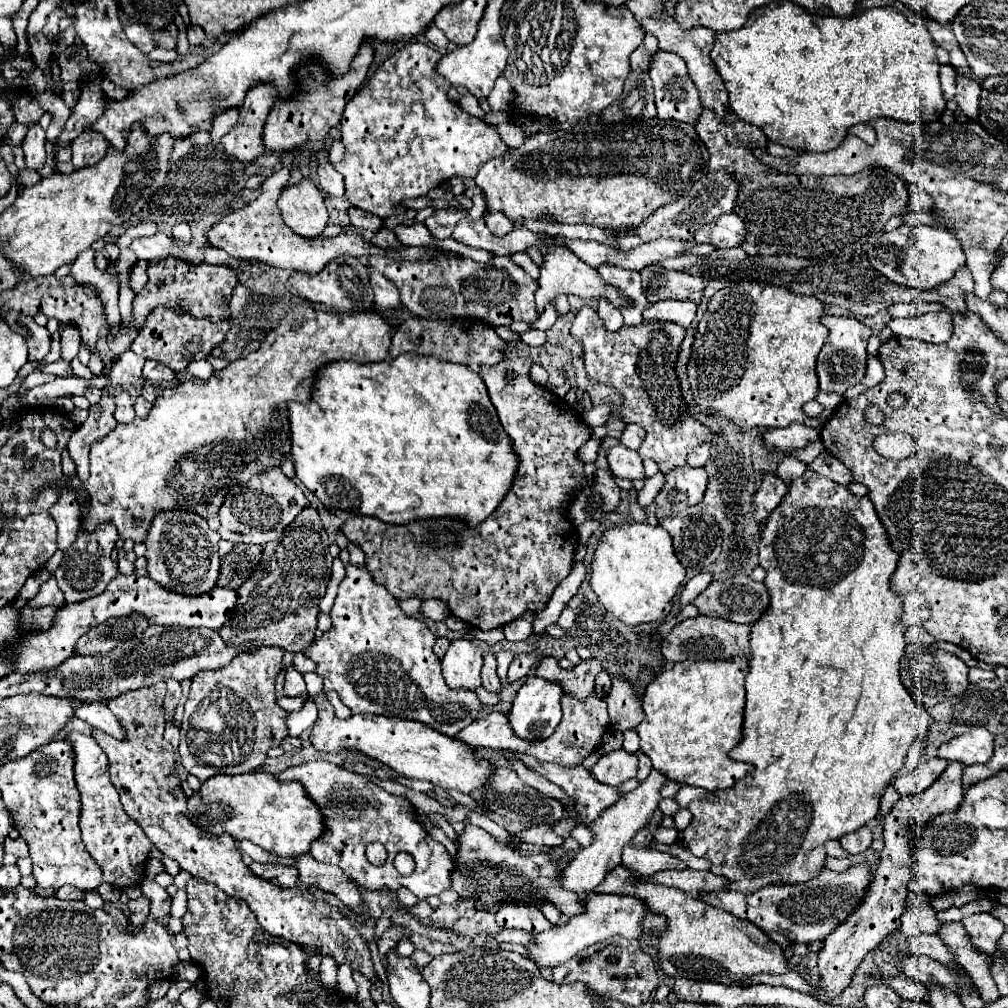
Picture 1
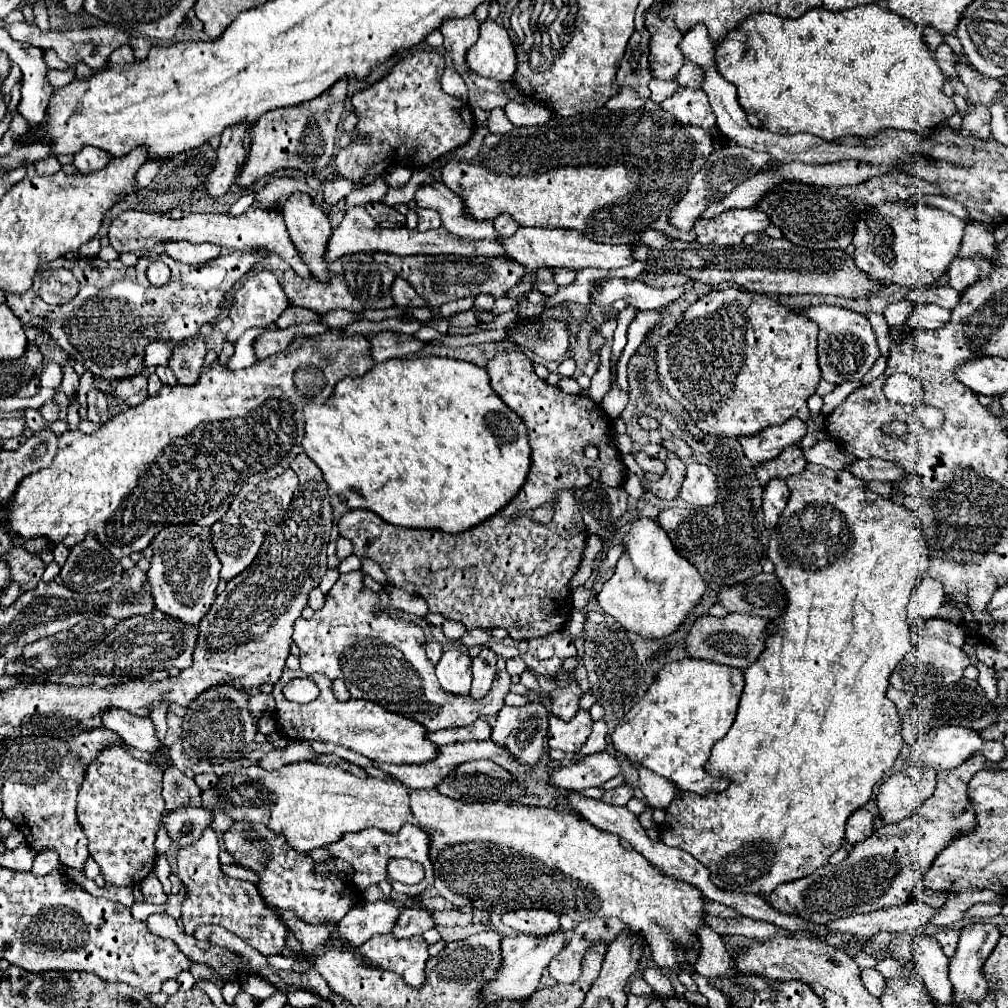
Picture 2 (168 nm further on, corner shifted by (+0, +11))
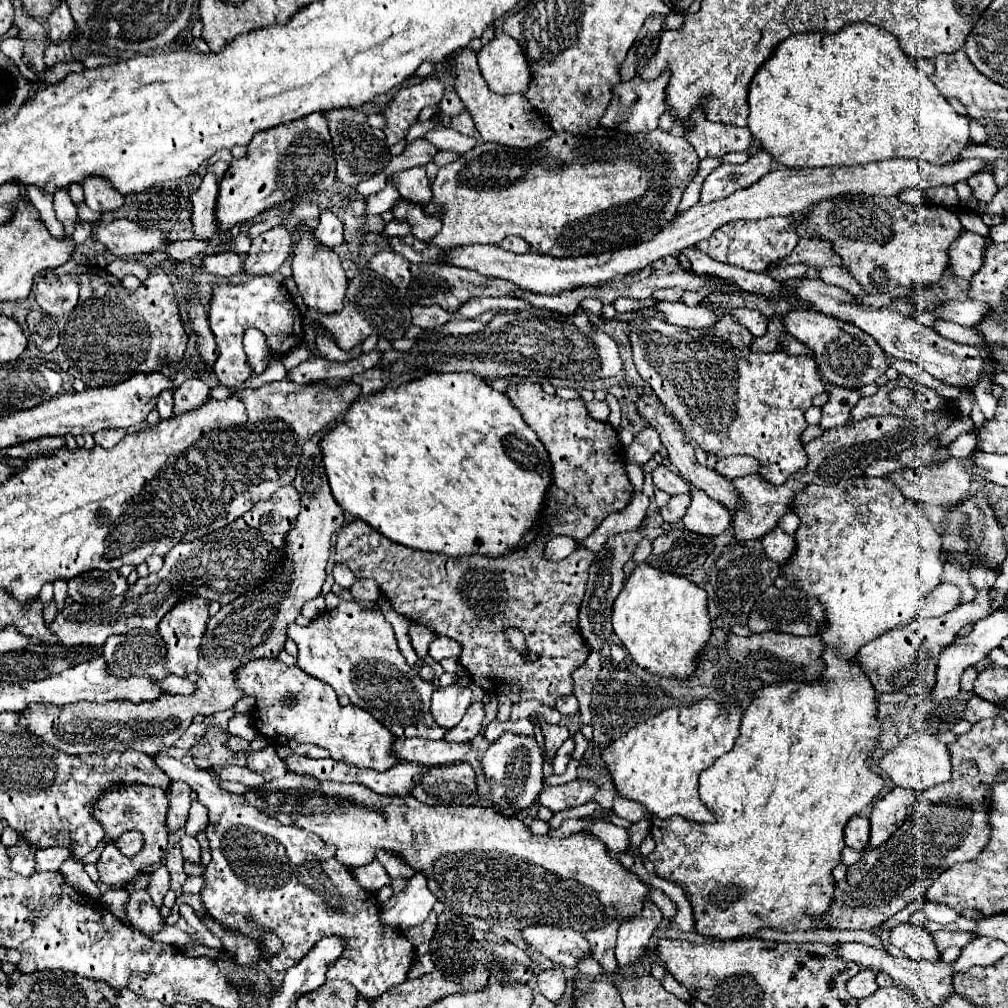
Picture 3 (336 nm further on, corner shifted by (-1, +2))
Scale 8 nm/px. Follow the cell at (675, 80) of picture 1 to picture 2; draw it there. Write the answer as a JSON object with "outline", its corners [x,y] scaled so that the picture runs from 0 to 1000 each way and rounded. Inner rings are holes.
{"outline":[[[673,88],[671,94],[657,102],[657,108],[669,114],[677,124],[694,126],[702,134],[708,134],[712,130],[710,116],[706,114],[702,96],[696,88]]]}

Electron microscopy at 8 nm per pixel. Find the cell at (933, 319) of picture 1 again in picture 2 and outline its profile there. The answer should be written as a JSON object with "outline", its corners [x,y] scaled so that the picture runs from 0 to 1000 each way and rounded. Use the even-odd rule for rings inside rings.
{"outline":[[[911,303],[907,313],[899,318],[905,326],[933,326],[942,318],[942,309],[927,303]]]}

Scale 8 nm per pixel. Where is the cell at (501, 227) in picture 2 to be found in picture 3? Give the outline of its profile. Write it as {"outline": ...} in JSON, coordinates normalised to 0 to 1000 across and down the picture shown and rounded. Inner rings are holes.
{"outline":[[[503,234],[503,238],[497,240],[497,246],[499,246],[499,248],[513,250],[513,252],[525,250],[525,242],[523,242],[519,236],[513,236],[513,234]]]}

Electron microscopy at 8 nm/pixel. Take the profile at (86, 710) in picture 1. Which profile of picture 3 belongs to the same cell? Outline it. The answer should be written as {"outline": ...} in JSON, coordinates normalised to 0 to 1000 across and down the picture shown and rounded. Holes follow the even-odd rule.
{"outline":[[[170,740],[170,742],[164,742],[164,746],[156,746],[156,748],[150,750],[150,752],[154,752],[154,758],[158,758],[158,762],[160,762],[170,774],[182,774],[182,776],[186,776],[186,778],[189,780],[189,784],[195,786],[197,796],[207,802],[205,831],[207,831],[207,839],[209,839],[211,853],[209,853],[209,857],[207,857],[205,865],[203,865],[203,873],[205,873],[205,875],[203,875],[203,879],[201,879],[201,883],[199,883],[199,889],[201,889],[203,901],[207,903],[207,907],[209,907],[213,913],[217,913],[221,919],[225,919],[225,921],[229,921],[229,923],[233,923],[233,925],[241,925],[243,929],[249,929],[249,931],[255,931],[255,929],[257,929],[261,923],[265,923],[265,921],[271,923],[271,925],[281,933],[281,942],[279,942],[279,946],[275,946],[275,948],[271,948],[271,950],[267,952],[269,960],[275,962],[275,964],[285,964],[285,960],[293,958],[318,931],[334,927],[334,929],[344,931],[344,942],[342,942],[342,946],[340,946],[336,952],[332,952],[332,954],[326,958],[326,962],[324,962],[324,972],[342,972],[342,974],[350,976],[350,978],[354,980],[354,984],[356,984],[358,988],[362,988],[362,990],[374,990],[374,988],[378,988],[380,984],[384,984],[388,978],[394,978],[394,976],[398,976],[398,974],[404,972],[404,966],[408,964],[408,958],[410,958],[410,954],[412,954],[412,950],[414,950],[412,938],[410,938],[400,927],[396,927],[396,925],[392,925],[392,923],[388,923],[388,921],[378,921],[378,919],[376,919],[376,917],[378,917],[378,915],[376,915],[376,901],[378,901],[378,899],[376,899],[374,891],[372,891],[370,887],[366,887],[362,881],[358,881],[358,879],[352,875],[352,871],[350,871],[350,867],[348,867],[348,863],[346,863],[344,859],[340,859],[340,857],[334,855],[334,851],[332,851],[332,841],[330,841],[330,839],[320,837],[320,833],[318,833],[316,829],[313,829],[313,827],[309,827],[309,825],[305,825],[305,823],[299,823],[299,821],[293,821],[293,819],[283,819],[283,817],[279,817],[277,813],[273,813],[273,812],[269,812],[269,810],[263,810],[261,806],[253,804],[251,800],[245,800],[243,794],[241,794],[241,790],[227,788],[227,786],[219,784],[219,782],[217,782],[217,776],[215,776],[207,766],[197,764],[197,762],[191,758],[191,752],[189,752],[189,746],[188,746],[188,744],[178,744],[178,742],[172,742],[172,740]]]}

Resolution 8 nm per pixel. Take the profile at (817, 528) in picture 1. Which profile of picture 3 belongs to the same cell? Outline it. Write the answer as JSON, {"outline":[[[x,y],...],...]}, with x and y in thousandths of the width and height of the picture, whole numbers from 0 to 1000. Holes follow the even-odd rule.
{"outline":[[[850,472],[844,476],[834,476],[832,480],[826,482],[811,482],[811,480],[801,480],[801,484],[797,484],[797,488],[789,490],[789,500],[785,502],[785,506],[793,512],[795,520],[789,528],[789,548],[787,552],[781,556],[781,560],[775,562],[775,571],[779,575],[785,577],[785,581],[797,585],[799,589],[803,589],[805,593],[811,593],[816,603],[818,603],[818,613],[816,613],[816,623],[811,627],[813,635],[816,637],[816,667],[813,669],[813,675],[809,679],[785,679],[785,677],[769,677],[765,681],[757,681],[749,687],[749,692],[745,694],[745,698],[741,700],[737,714],[735,714],[735,724],[733,724],[733,732],[727,740],[725,746],[717,748],[715,752],[709,754],[709,758],[701,764],[695,766],[693,770],[693,788],[695,794],[709,804],[711,813],[707,817],[689,817],[686,813],[678,813],[670,815],[670,813],[654,813],[652,810],[646,812],[646,827],[652,835],[650,843],[644,847],[644,853],[648,855],[650,863],[654,869],[668,873],[668,875],[676,875],[682,877],[682,885],[686,887],[686,897],[688,897],[688,907],[689,907],[689,925],[693,927],[701,927],[701,929],[713,929],[713,931],[731,931],[735,927],[745,927],[753,921],[765,919],[777,925],[787,925],[787,923],[803,923],[803,921],[816,921],[811,913],[803,913],[799,911],[801,907],[813,909],[816,905],[820,905],[822,897],[824,897],[824,889],[828,883],[828,871],[824,869],[824,863],[834,855],[832,847],[838,839],[838,831],[836,831],[836,821],[842,815],[844,810],[852,808],[878,780],[876,770],[868,768],[860,754],[864,750],[864,746],[870,742],[870,734],[872,734],[872,726],[874,726],[874,718],[870,714],[870,687],[864,679],[864,675],[860,675],[860,669],[856,667],[856,663],[850,657],[850,647],[856,639],[872,633],[874,629],[888,625],[888,623],[896,623],[900,621],[906,611],[912,607],[912,603],[916,601],[918,591],[930,581],[934,579],[934,569],[936,569],[936,554],[934,554],[934,532],[930,530],[930,522],[926,518],[922,518],[922,514],[918,512],[918,508],[904,496],[900,496],[890,482],[882,480],[878,474],[860,474],[860,472]]]}

